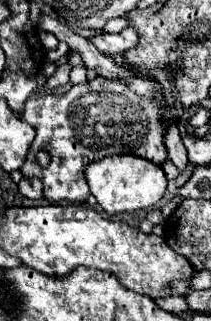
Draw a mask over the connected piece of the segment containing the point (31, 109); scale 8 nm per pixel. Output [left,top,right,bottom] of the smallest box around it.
[20,63,176,203]

